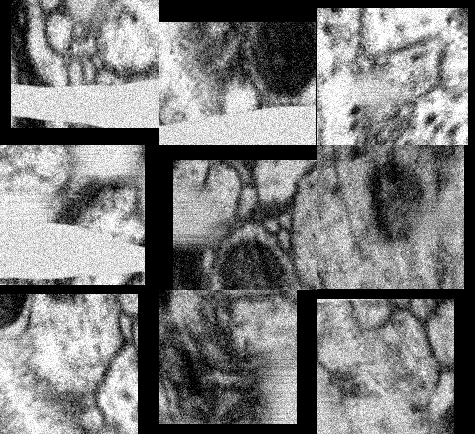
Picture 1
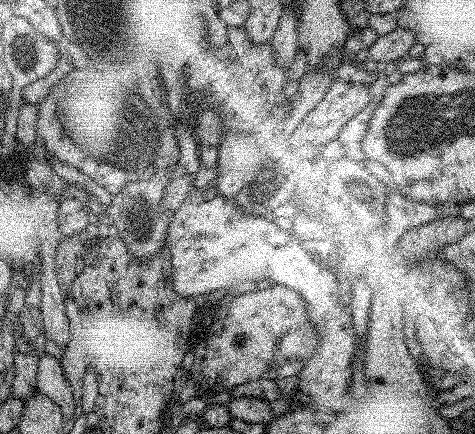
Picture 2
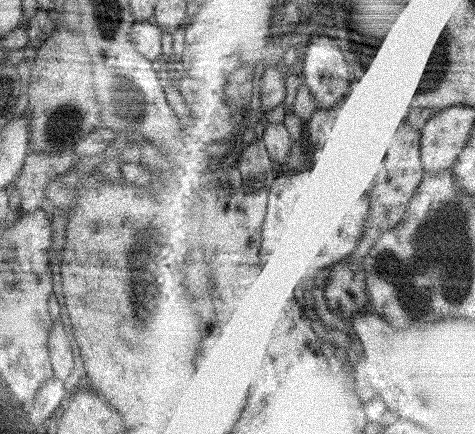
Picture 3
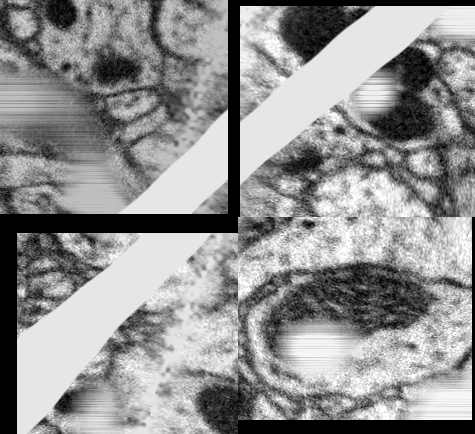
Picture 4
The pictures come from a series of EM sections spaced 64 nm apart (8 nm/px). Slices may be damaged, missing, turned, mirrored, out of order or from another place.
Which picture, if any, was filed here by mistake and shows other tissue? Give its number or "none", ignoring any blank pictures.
2

